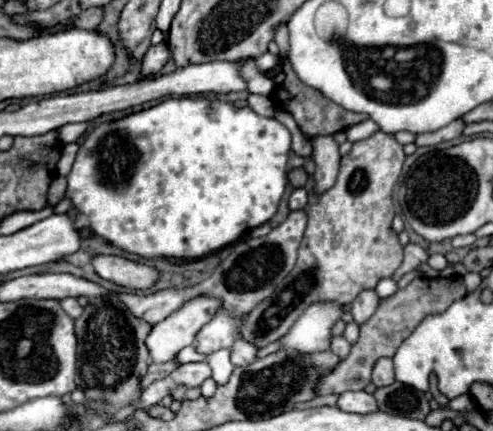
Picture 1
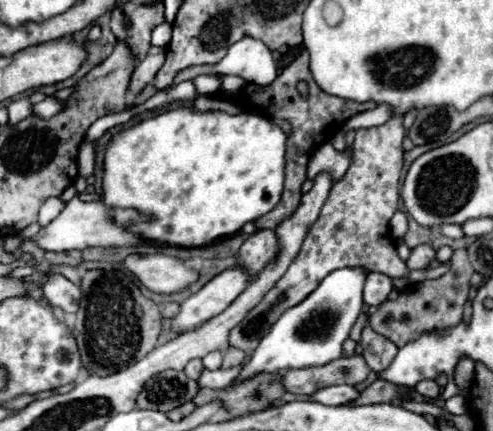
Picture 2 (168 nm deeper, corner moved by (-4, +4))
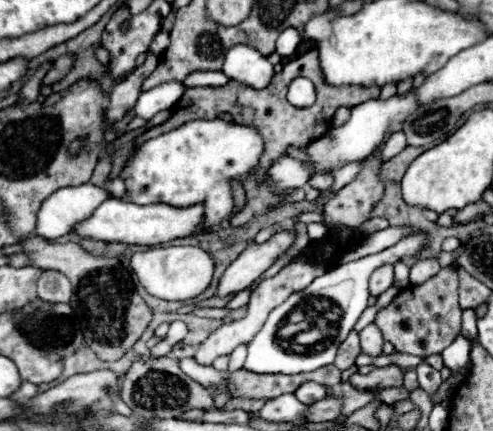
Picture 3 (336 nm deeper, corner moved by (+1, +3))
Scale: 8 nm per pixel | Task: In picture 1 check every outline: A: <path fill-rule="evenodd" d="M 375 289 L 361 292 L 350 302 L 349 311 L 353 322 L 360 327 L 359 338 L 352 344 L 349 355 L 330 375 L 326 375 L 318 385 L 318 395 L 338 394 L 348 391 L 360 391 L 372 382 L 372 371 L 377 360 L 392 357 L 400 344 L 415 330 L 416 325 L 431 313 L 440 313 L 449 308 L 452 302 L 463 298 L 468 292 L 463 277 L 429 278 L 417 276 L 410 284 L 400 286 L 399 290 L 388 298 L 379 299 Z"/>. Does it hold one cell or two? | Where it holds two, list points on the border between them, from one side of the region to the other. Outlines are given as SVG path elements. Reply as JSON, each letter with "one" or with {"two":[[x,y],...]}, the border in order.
{"A":{"two":[[380,299],[373,313],[359,326]]}}

